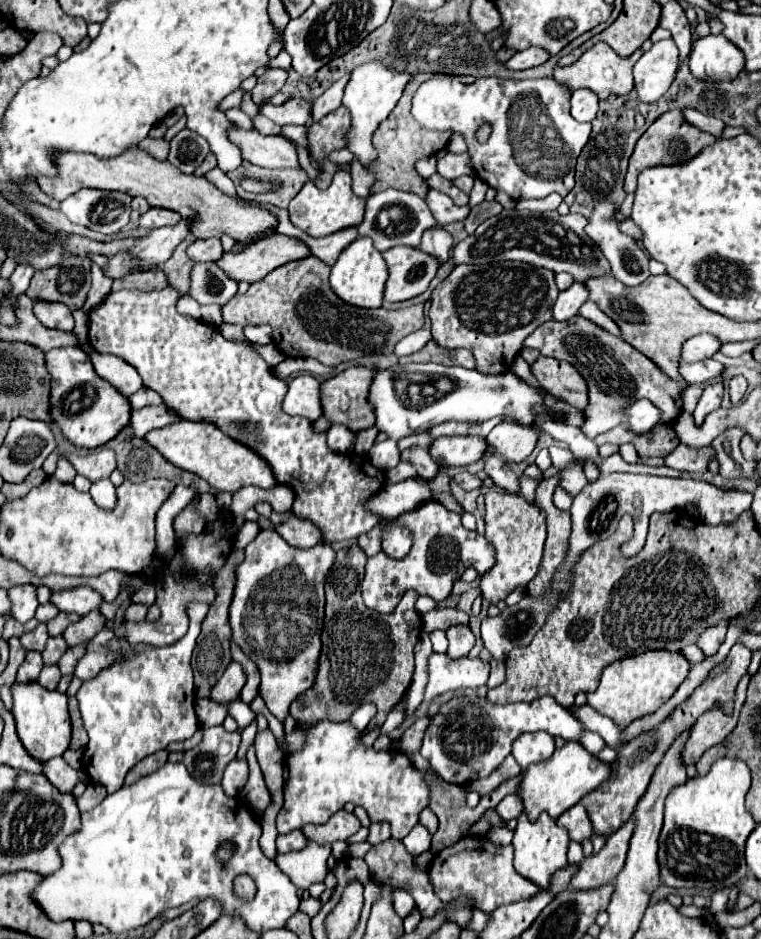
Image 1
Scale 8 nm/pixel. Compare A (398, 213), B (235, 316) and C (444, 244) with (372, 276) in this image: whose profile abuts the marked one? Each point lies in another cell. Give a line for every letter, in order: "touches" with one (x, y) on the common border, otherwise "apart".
A: touches (372, 242)
B: touches (343, 299)
C: apart

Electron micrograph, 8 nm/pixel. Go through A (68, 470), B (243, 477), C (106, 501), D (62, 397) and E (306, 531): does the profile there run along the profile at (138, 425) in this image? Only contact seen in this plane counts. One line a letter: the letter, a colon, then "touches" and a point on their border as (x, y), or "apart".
A: apart
B: touches (159, 427)
C: apart
D: touches (128, 417)
E: apart

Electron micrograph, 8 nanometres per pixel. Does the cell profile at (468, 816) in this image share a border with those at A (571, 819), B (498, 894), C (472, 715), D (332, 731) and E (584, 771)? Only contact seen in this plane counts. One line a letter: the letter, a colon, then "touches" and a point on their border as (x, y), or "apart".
A: apart
B: touches (452, 844)
C: touches (447, 781)
D: touches (427, 788)
E: touches (520, 781)

